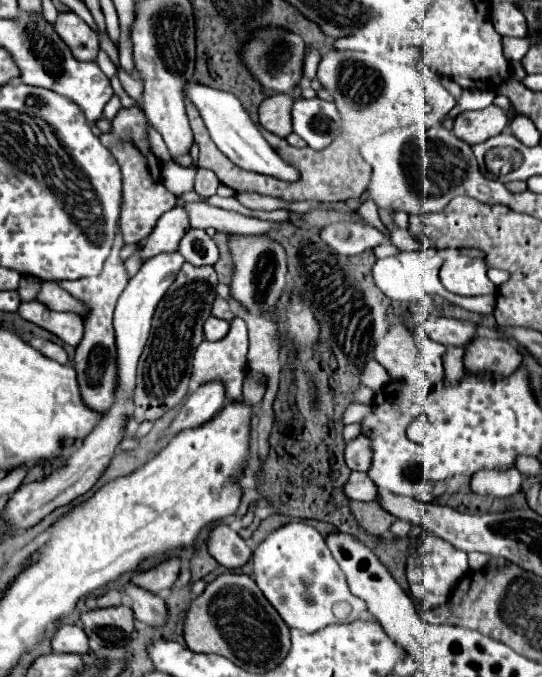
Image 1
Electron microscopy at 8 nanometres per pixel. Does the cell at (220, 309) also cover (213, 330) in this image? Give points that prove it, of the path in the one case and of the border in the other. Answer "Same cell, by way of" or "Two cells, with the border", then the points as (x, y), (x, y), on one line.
Two cells, with the border (211, 316), (217, 317), (218, 319), (225, 319), (226, 321), (230, 322)

